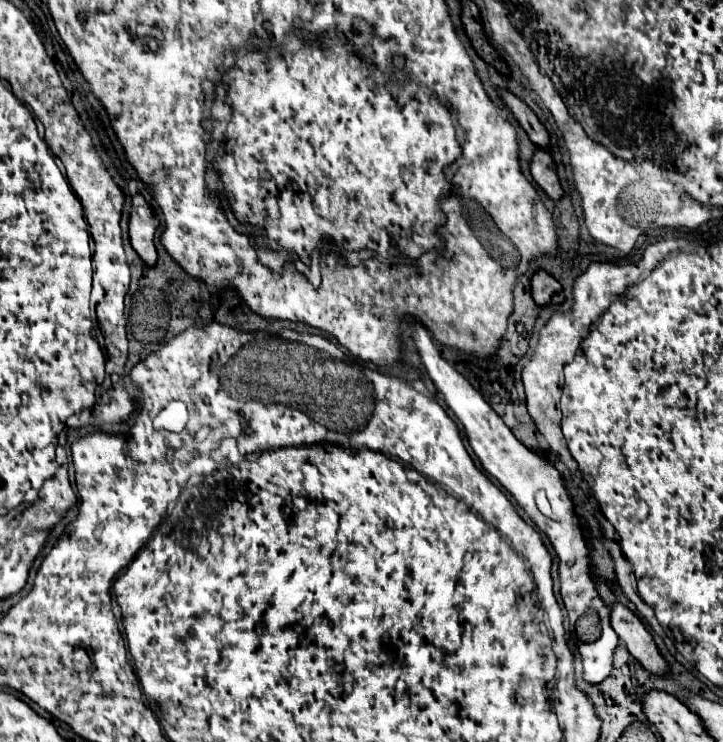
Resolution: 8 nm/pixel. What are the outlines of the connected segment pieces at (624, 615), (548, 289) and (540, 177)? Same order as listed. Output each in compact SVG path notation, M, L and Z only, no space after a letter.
M615 602L611 606L611 626L617 632L617 636L621 638L621 642L629 648L629 652L645 668L649 668L657 674L665 674L669 670L667 662L659 654L651 634L645 630L641 620L627 606L623 606L621 602Z
M539 270L531 278L531 296L539 306L561 304L565 300L561 284L545 270Z
M537 148L535 154L533 154L533 158L531 158L531 176L533 176L533 180L547 192L549 198L553 198L553 200L559 200L559 198L561 198L563 190L561 190L559 180L557 180L555 162L553 162L553 158L551 158L545 150L541 150L541 148Z

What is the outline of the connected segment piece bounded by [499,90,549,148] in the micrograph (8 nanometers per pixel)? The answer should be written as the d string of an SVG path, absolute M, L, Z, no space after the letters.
M499 90L503 102L507 104L507 108L513 112L513 116L517 118L517 122L521 124L521 128L527 132L527 136L531 138L531 142L535 142L537 146L543 146L547 148L547 130L543 128L543 124L537 120L537 116L517 98L513 96L511 92L507 90Z

